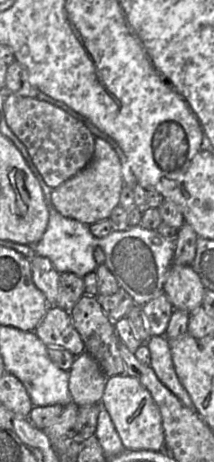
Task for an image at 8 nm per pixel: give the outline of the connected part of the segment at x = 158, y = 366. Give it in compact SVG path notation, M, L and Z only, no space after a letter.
M164 335L151 336L145 343L151 354L150 367L159 380L188 408L194 409L193 402L178 379L172 361L168 339Z

